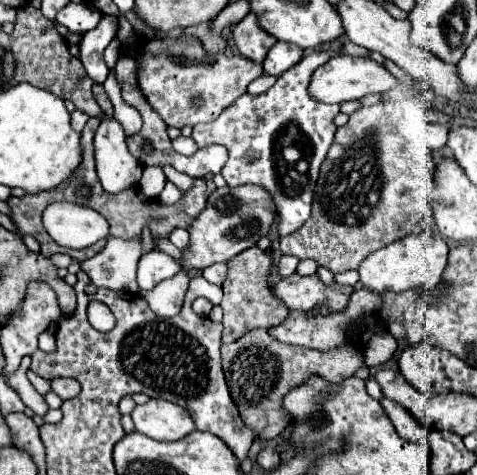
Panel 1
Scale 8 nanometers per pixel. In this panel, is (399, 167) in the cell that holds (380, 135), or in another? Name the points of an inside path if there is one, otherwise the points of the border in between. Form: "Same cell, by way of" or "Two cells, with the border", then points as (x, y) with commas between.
Same cell, by way of (389, 151)

